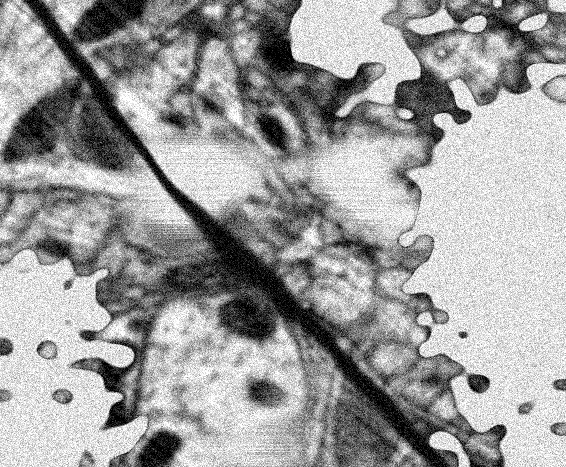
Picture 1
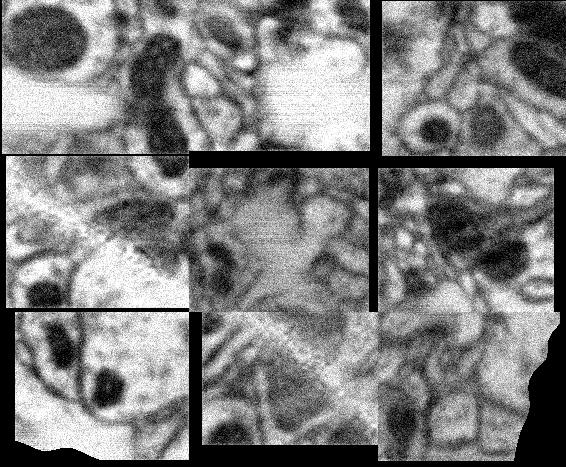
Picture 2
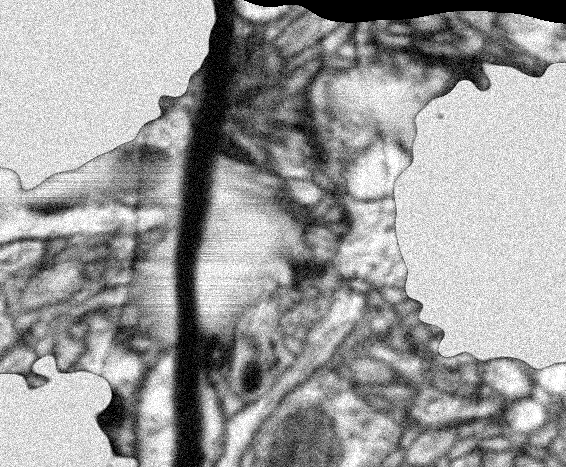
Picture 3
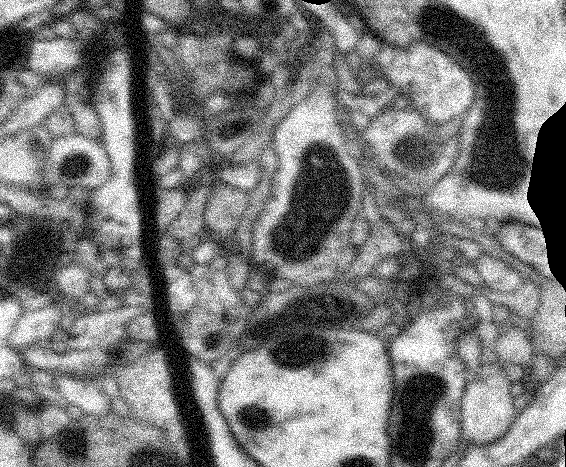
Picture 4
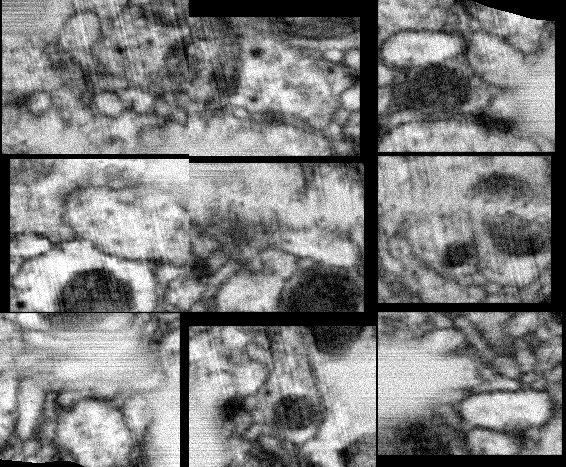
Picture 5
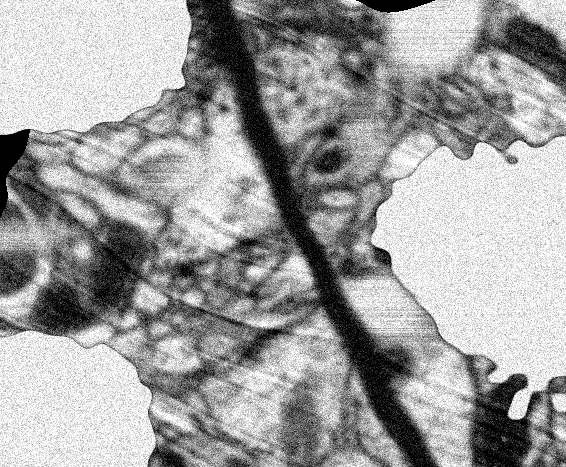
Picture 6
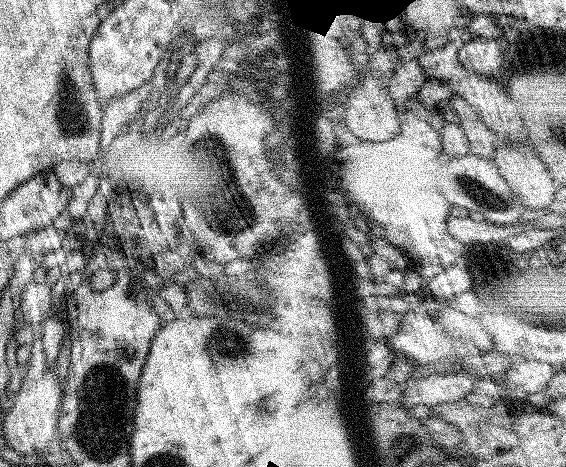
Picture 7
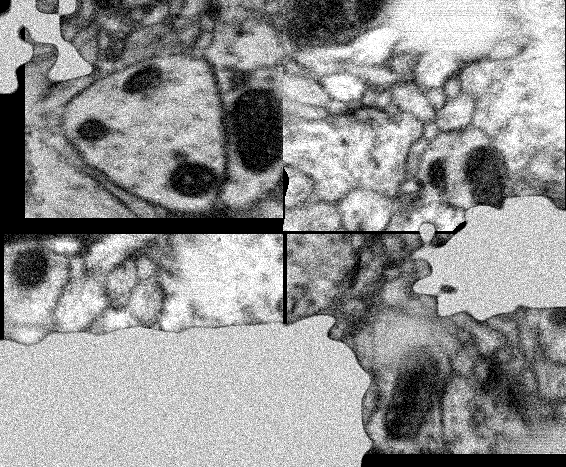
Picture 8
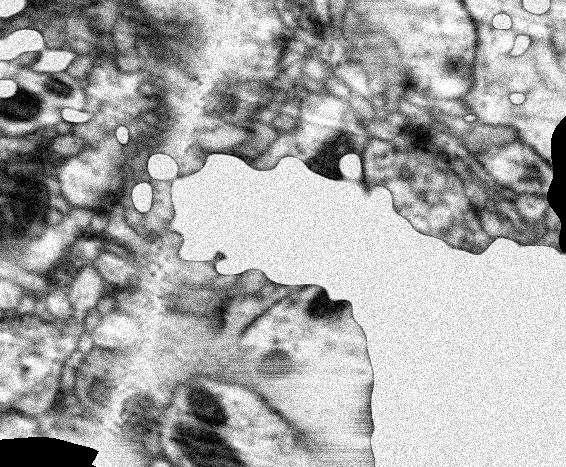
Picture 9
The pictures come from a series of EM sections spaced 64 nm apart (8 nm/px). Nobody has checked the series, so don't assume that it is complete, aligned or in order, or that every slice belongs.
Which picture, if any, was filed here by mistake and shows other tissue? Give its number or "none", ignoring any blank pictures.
5

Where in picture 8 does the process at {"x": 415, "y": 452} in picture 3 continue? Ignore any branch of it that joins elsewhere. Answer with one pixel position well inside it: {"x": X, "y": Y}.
{"x": 411, "y": 100}

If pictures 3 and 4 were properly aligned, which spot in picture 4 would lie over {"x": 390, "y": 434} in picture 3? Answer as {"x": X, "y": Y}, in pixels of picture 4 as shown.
{"x": 132, "y": 389}

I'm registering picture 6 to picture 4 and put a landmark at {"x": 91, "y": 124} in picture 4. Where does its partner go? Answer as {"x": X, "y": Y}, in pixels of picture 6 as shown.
{"x": 195, "y": 125}

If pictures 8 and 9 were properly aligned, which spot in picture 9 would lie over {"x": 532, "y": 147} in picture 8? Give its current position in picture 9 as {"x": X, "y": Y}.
{"x": 173, "y": 395}

